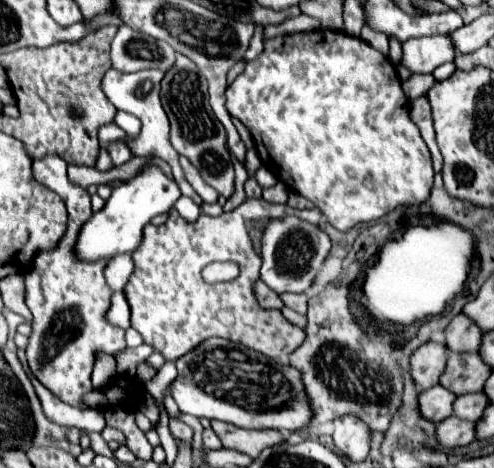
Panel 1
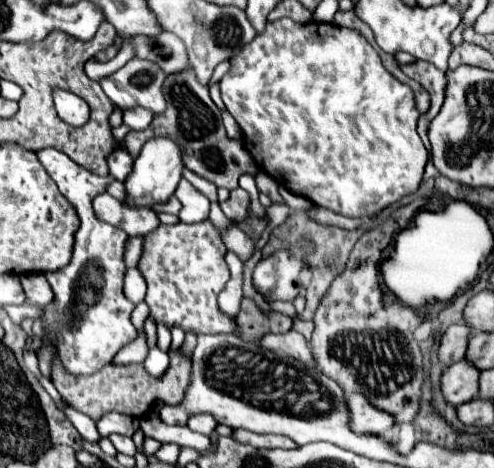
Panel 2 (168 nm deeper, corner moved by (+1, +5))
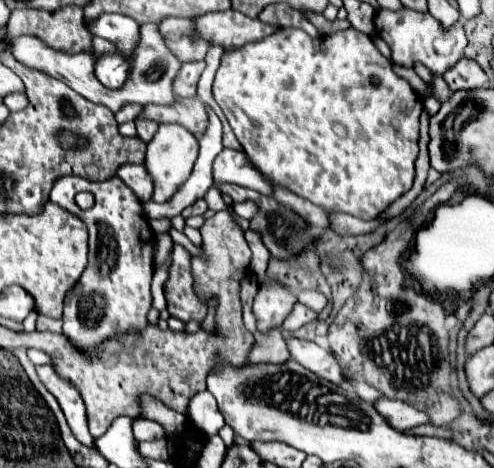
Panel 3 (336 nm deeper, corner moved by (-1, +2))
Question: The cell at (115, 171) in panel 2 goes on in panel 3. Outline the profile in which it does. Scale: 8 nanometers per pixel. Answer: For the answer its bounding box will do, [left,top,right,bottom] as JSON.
[118,164,152,202]

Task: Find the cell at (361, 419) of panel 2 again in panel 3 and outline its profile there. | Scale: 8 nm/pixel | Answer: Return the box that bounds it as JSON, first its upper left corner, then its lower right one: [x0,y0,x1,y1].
[376,398,430,432]

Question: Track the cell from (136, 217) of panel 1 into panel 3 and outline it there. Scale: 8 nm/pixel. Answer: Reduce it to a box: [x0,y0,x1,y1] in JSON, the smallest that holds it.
[146,124,198,202]

